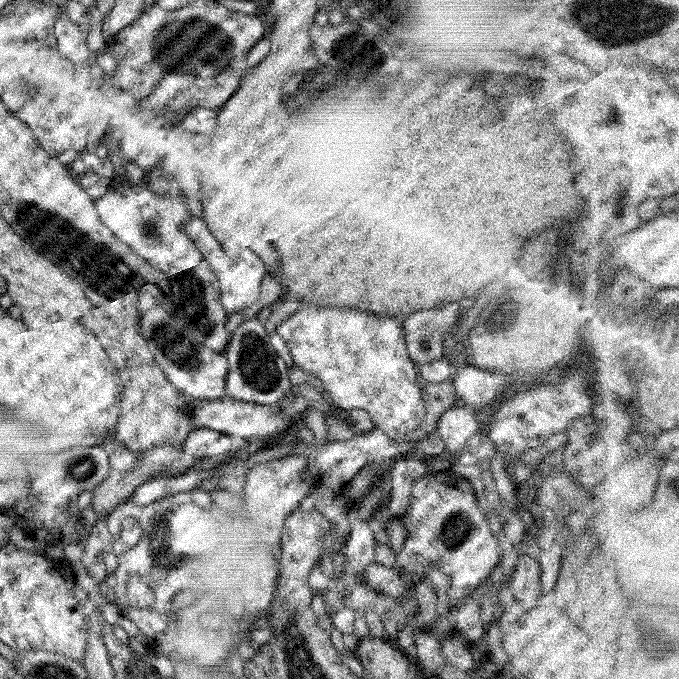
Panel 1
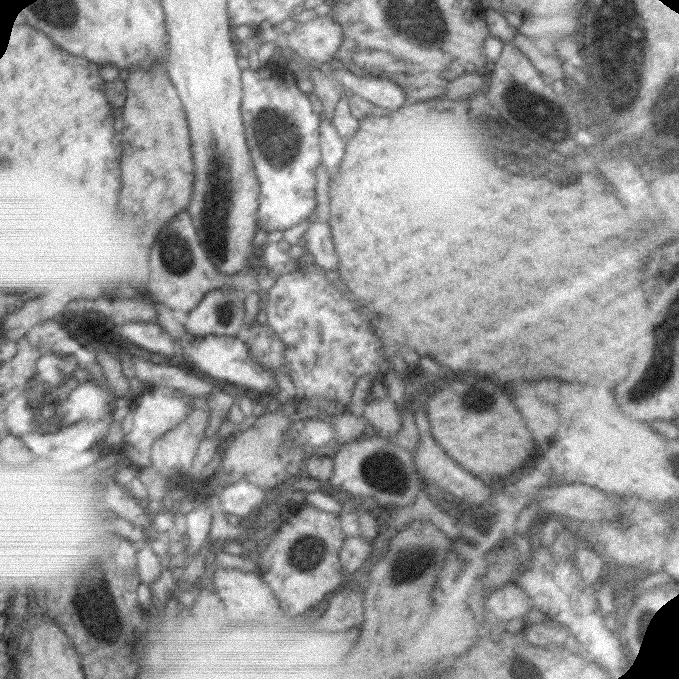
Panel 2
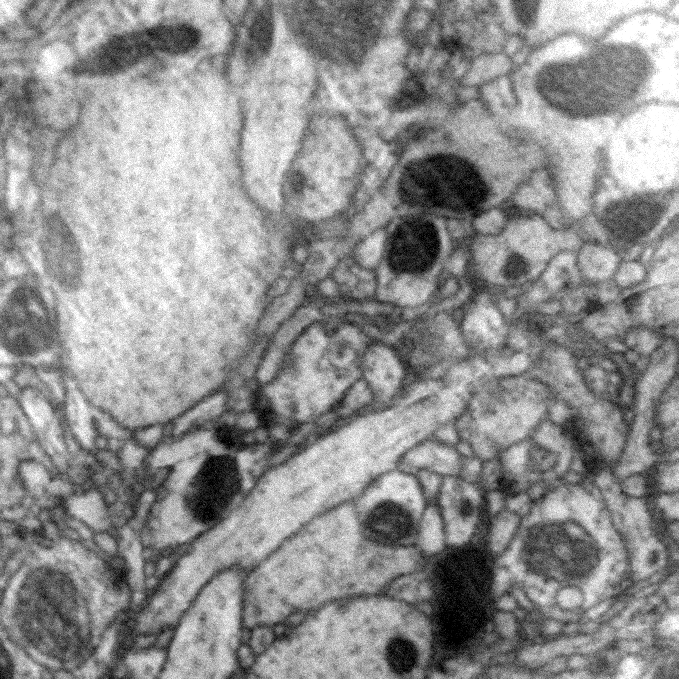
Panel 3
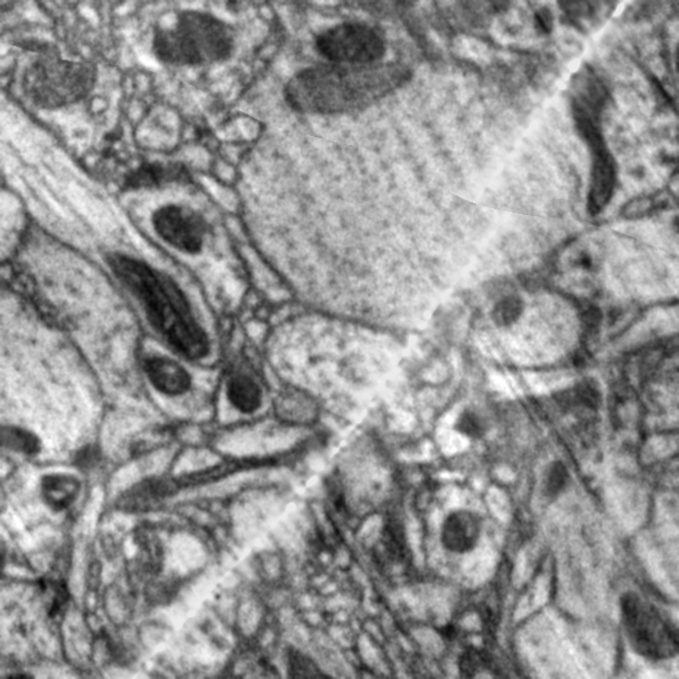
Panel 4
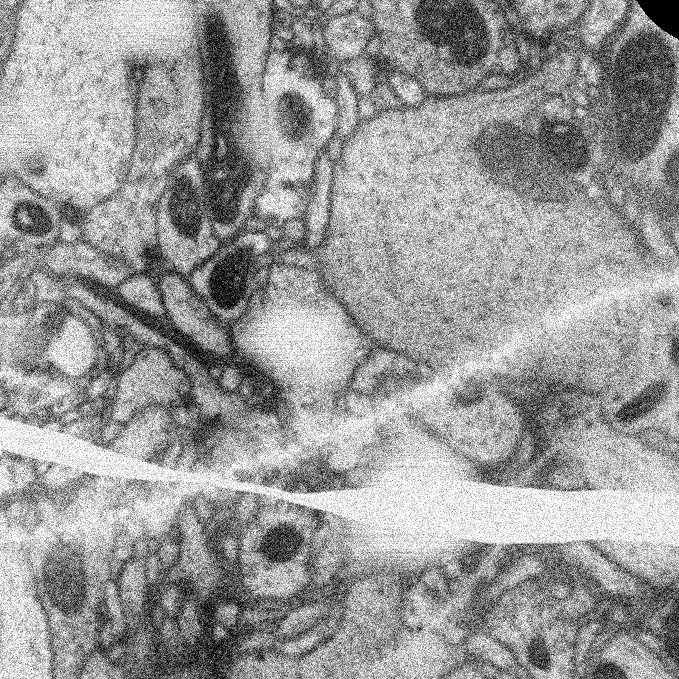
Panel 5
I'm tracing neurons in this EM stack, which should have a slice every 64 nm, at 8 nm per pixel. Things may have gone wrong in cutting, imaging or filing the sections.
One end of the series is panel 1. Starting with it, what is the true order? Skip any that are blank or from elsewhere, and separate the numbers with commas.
1, 5, 4, 2, 3

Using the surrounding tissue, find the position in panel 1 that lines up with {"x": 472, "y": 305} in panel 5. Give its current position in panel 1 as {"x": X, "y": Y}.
{"x": 432, "y": 211}

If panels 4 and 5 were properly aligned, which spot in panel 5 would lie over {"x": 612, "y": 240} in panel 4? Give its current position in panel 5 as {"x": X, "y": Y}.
{"x": 598, "y": 415}

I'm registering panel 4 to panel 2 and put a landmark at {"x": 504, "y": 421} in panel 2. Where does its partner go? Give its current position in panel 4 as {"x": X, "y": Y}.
{"x": 545, "y": 306}

